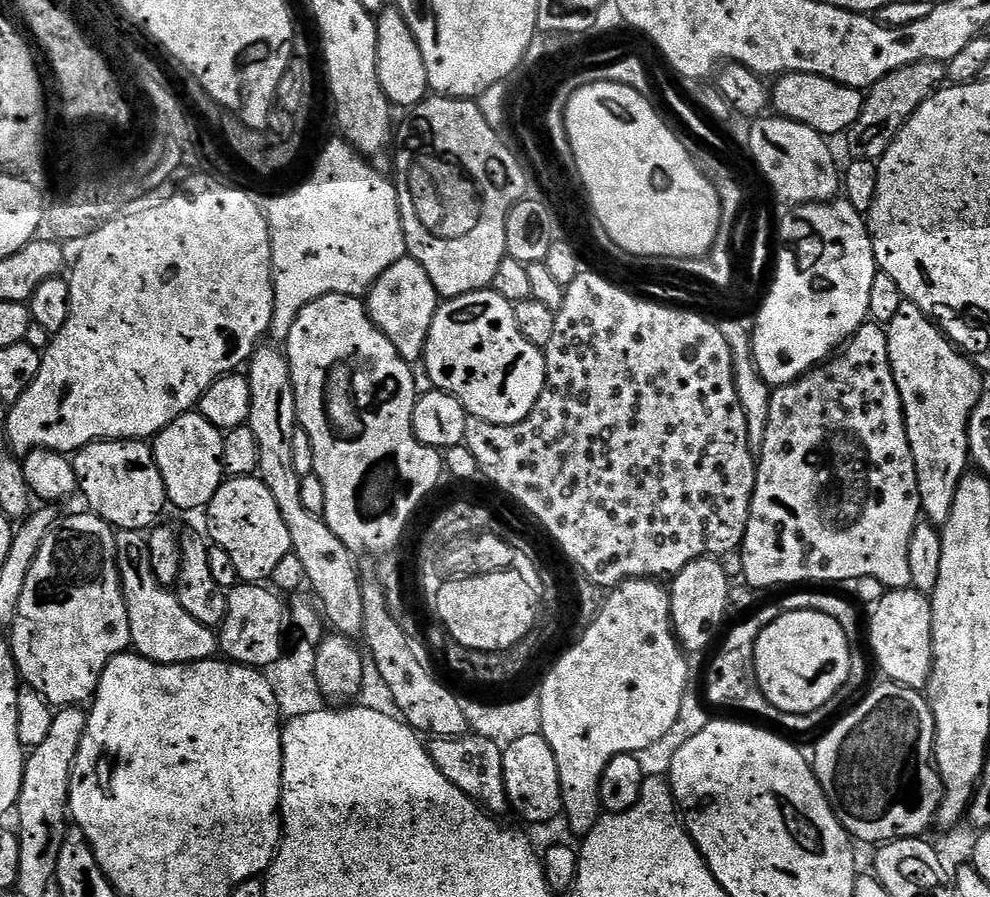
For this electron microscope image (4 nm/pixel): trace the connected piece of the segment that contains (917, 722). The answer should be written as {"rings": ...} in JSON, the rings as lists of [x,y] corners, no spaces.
{"rings":[[[891,682],[883,683],[884,684],[878,685],[872,693],[869,691],[851,712],[847,712],[824,737],[815,741],[816,757],[813,755],[810,760],[818,782],[826,794],[830,806],[834,810],[838,822],[848,831],[849,836],[855,838],[857,841],[865,840],[866,843],[872,844],[871,846],[886,844],[890,840],[910,840],[923,837],[925,835],[924,831],[930,826],[933,827],[936,811],[939,810],[942,799],[940,774],[936,771],[936,765],[934,763],[934,753],[936,750],[936,719],[932,713],[932,707],[928,705],[925,693],[915,688],[907,688],[901,684],[893,684]]]}

